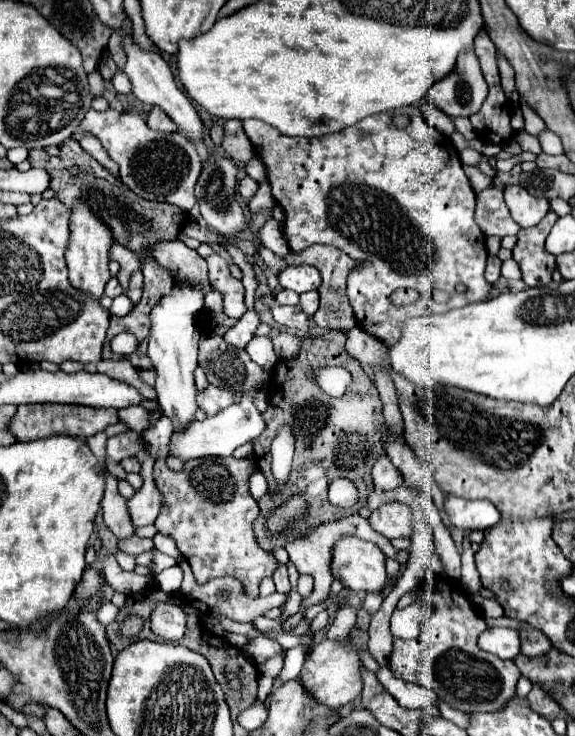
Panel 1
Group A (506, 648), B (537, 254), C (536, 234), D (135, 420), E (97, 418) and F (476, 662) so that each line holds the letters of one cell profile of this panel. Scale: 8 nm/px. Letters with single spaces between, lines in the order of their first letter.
A
B C
D
E
F

